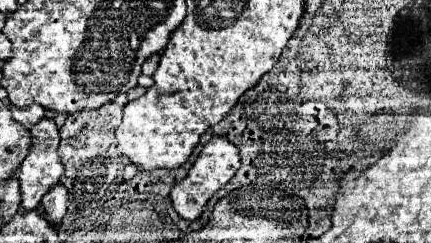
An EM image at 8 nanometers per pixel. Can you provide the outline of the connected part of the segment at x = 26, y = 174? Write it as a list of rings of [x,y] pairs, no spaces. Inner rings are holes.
[[[41,118],[33,128],[31,128],[31,134],[33,134],[33,144],[31,144],[31,150],[29,154],[25,156],[21,168],[17,170],[17,180],[21,182],[21,206],[29,212],[29,210],[35,210],[39,204],[41,204],[41,198],[45,192],[49,192],[53,186],[57,186],[63,178],[63,164],[61,164],[61,158],[59,158],[59,130],[55,126],[53,120],[49,118]]]

